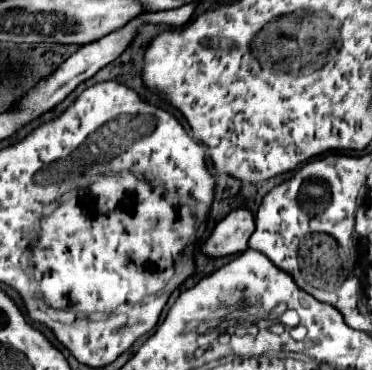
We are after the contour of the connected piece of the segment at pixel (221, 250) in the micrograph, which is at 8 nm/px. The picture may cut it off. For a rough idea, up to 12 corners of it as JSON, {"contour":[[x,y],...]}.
{"contour":[[228,213],[200,245],[216,259],[248,249],[254,217]]}

